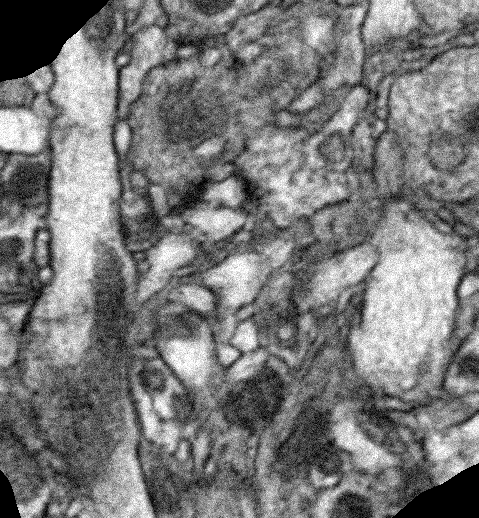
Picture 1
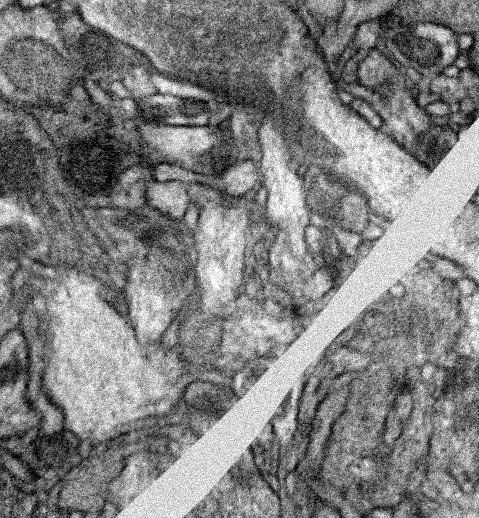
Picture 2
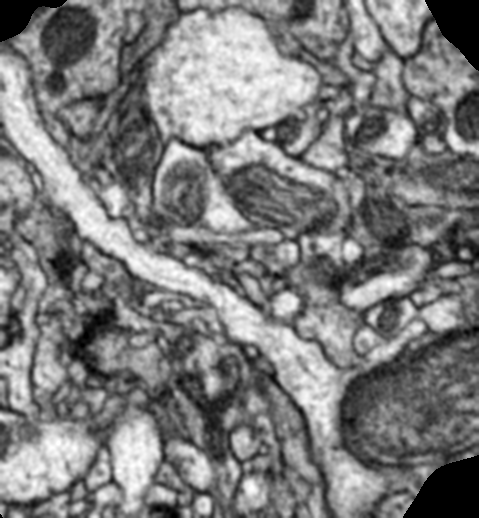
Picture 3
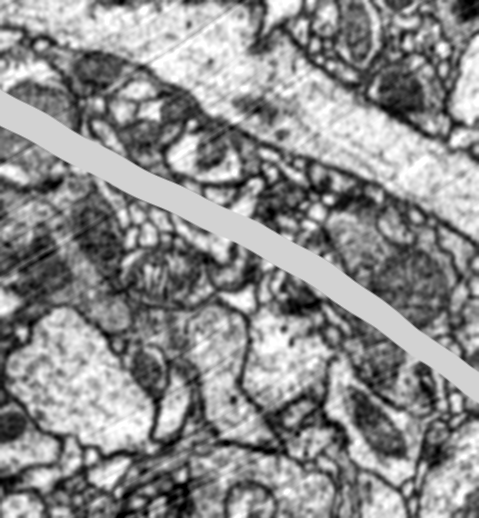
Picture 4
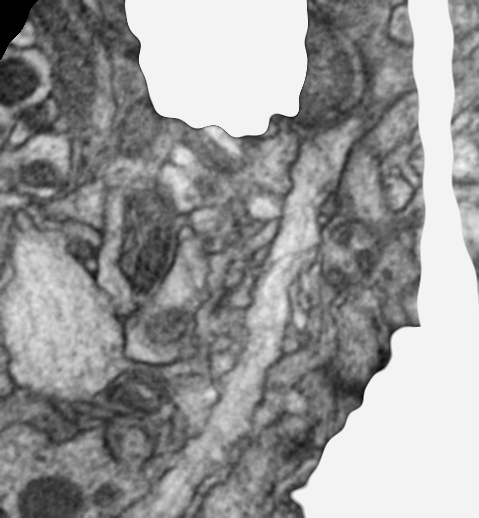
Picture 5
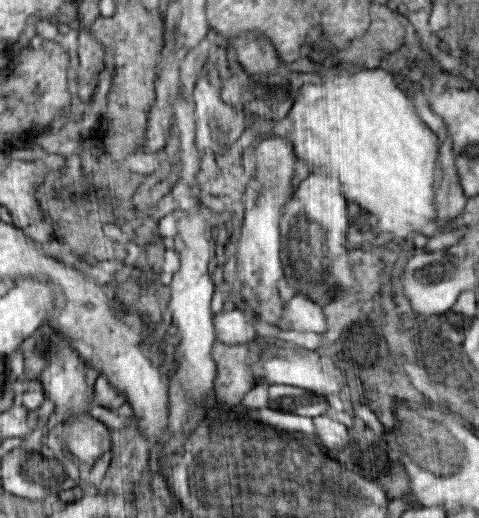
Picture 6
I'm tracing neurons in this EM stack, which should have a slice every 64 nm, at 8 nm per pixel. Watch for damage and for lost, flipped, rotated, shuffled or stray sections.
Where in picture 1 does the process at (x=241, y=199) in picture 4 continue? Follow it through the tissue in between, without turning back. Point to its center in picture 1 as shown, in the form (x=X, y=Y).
(x=236, y=278)

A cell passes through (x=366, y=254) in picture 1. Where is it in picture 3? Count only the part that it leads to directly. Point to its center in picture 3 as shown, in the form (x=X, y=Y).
(x=273, y=190)

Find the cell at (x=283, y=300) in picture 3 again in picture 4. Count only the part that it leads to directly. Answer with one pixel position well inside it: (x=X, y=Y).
(x=219, y=197)

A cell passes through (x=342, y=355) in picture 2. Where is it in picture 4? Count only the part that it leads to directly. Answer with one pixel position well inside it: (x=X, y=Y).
(x=287, y=356)

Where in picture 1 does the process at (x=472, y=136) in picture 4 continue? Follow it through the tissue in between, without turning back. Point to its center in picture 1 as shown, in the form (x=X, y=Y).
(x=42, y=104)

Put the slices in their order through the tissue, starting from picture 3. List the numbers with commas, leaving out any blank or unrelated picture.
3, 5, 6, 2, 1, 4

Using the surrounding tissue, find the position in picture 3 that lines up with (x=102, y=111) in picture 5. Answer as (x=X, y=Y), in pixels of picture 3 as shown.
(x=411, y=191)

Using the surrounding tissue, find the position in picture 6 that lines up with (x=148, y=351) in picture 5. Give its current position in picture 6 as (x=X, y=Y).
(x=270, y=153)

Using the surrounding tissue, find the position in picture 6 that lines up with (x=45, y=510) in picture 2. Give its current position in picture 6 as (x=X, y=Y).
(x=418, y=16)

